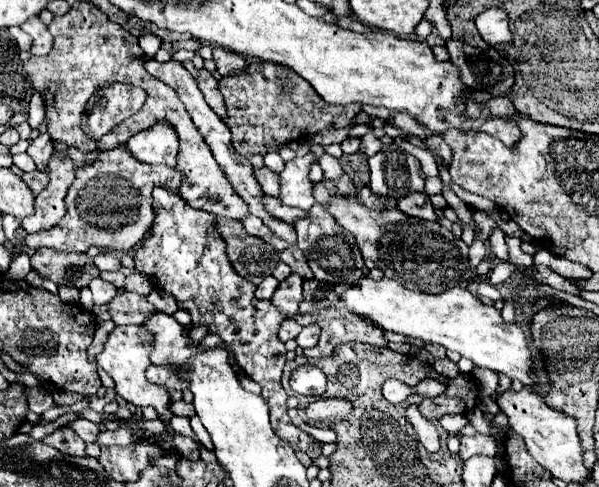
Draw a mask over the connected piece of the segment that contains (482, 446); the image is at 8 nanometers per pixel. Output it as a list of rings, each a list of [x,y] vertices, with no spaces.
[[[484,434],[462,436],[462,444],[460,444],[460,460],[462,462],[466,462],[468,458],[472,458],[476,454],[494,456],[496,452],[498,452],[498,446],[492,436],[484,436]]]

